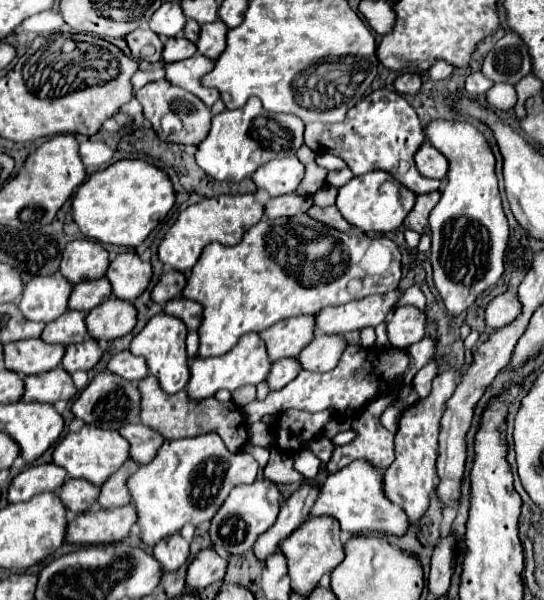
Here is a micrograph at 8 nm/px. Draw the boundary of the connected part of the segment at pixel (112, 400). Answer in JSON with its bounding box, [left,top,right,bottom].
[71,372,141,430]

